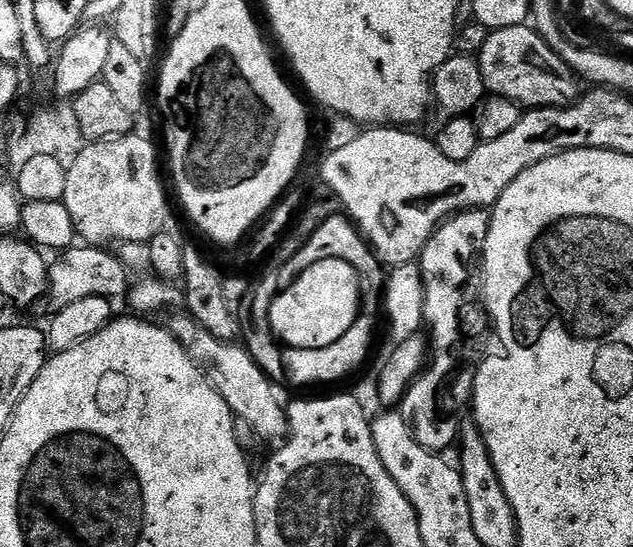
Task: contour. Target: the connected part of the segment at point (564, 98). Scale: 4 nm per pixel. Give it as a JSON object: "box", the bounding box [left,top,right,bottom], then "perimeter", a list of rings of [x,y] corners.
{"box":[477,24,581,110],"perimeter":[[[530,24],[505,25],[490,30],[477,60],[487,93],[509,99],[524,110],[565,107],[581,96],[580,82],[571,68]]]}

